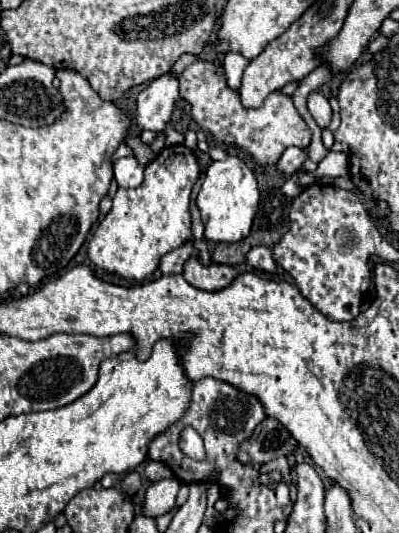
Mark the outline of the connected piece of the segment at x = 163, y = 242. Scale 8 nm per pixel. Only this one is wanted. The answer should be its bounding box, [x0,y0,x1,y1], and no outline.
[88,146,200,282]

